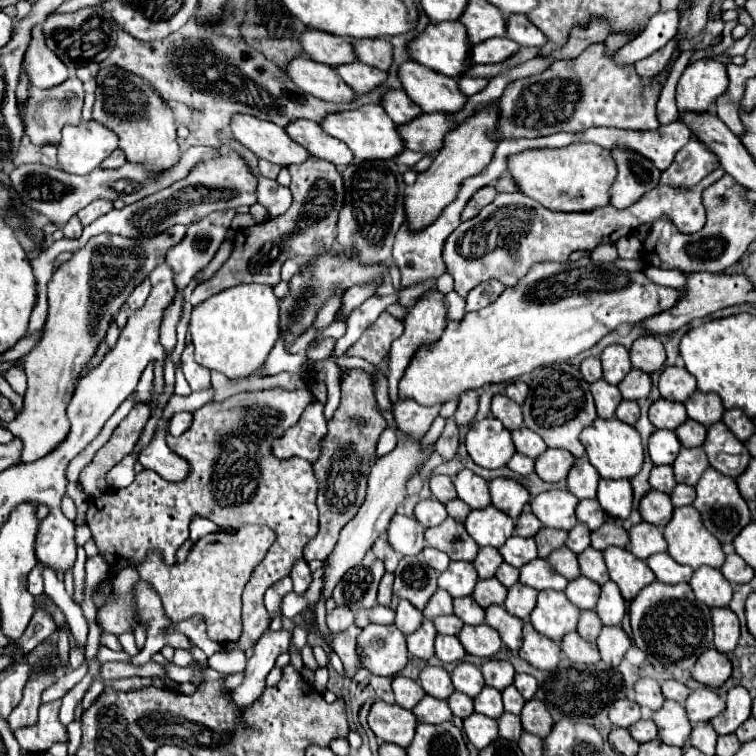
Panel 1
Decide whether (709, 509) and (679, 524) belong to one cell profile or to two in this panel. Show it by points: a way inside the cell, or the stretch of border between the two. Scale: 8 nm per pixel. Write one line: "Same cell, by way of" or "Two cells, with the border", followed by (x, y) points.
Two cells, with the border (692, 505), (693, 508), (697, 509), (697, 512), (700, 512), (705, 528), (710, 533), (713, 533), (713, 536), (717, 537)

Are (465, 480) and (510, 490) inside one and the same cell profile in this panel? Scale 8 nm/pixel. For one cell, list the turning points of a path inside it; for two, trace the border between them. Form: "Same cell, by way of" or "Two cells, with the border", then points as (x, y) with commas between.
Two cells, with the border (489, 482), (489, 490), (492, 504)

